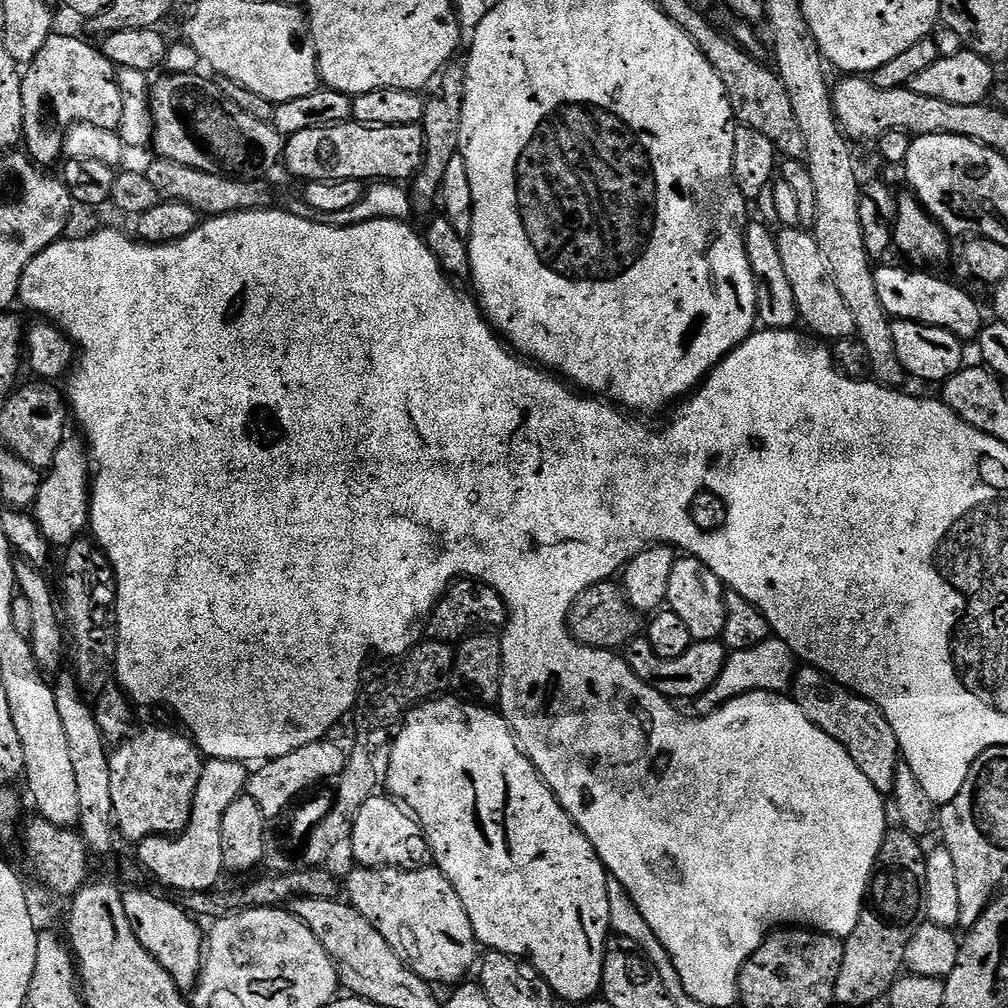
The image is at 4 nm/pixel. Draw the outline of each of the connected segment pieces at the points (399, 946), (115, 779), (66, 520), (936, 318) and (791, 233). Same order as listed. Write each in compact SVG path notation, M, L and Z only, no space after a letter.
M429 866L402 872L399 868L362 868L353 867L348 876L348 896L353 908L390 942L400 957L404 959L412 971L417 972L423 980L433 986L448 984L456 986L465 979L468 971L475 969L478 964L478 941L474 934L474 926L466 914L466 906L462 906L462 898L454 890L454 886L440 873L439 868Z
M172 728L133 731L109 755L114 824L126 839L139 842L151 836L175 836L190 822L194 790L202 778L205 757L191 735Z
M66 438L62 446L58 446L58 454L54 454L50 471L40 481L34 515L42 534L56 550L66 550L89 531L92 519L92 476L90 453L83 439Z
M908 268L875 269L874 286L889 317L892 320L916 320L920 324L950 330L950 334L957 336L961 342L975 341L986 323L979 302L966 289L959 288L940 276L931 276L928 273L931 271Z
M800 226L781 227L776 232L776 241L782 266L786 269L786 278L794 289L794 300L798 302L800 320L809 328L805 329L824 342L853 339L856 334L854 318L850 315L842 294L838 294L838 286L834 286L834 278L830 278L826 258L822 258L822 249L818 246L815 235Z

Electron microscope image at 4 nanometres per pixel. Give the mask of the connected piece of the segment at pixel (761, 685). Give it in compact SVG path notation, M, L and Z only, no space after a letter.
M769 638L750 650L733 652L729 655L726 666L718 678L718 682L710 690L703 692L694 701L695 711L702 716L708 716L718 710L726 702L738 698L747 692L774 692L784 694L792 687L798 671L798 660L793 649L783 644L781 640Z

